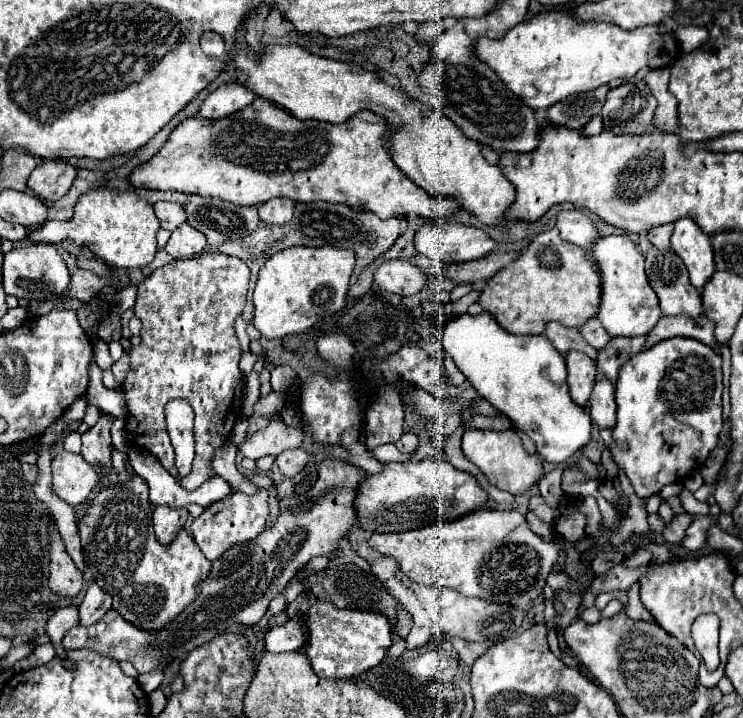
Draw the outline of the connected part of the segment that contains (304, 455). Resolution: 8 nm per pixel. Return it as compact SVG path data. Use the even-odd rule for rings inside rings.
M296 448L284 450L284 452L276 458L276 464L278 464L282 476L294 478L298 472L304 470L304 466L308 464L308 460L310 460L310 452L304 450L304 448Z

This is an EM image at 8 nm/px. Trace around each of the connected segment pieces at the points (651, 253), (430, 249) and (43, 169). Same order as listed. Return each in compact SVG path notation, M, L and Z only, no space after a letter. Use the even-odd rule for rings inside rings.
M650 248L646 254L646 276L650 280L650 286L654 288L658 302L660 302L660 310L662 316L688 316L692 320L702 316L702 298L700 292L690 284L688 280L688 270L684 266L684 262L672 252L660 252L658 248Z
M442 222L424 224L414 236L414 246L422 256L440 264L478 260L496 248L496 242L480 228Z
M60 158L44 160L44 164L36 166L34 172L30 174L28 188L38 198L54 202L70 190L72 182L76 178L76 172L78 172L78 168L66 160L60 160Z

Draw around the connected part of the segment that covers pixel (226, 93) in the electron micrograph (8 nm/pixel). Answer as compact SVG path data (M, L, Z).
M236 82L222 84L222 86L218 86L214 92L210 92L206 96L206 100L200 106L198 116L216 120L216 118L228 116L228 114L232 114L236 110L242 110L244 106L252 104L254 98L256 98L256 94L252 94L242 84L236 84Z

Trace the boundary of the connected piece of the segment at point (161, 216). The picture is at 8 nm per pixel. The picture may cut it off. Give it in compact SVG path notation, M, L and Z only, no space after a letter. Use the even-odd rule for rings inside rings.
M156 202L154 212L156 212L158 220L160 220L160 226L170 230L170 232L174 228L178 228L182 222L186 222L186 212L176 202Z

